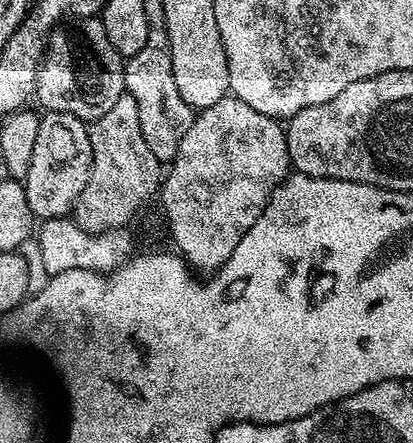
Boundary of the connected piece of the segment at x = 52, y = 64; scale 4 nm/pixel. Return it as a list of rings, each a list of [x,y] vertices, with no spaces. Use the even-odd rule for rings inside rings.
[[[93,16],[91,18],[78,18],[75,19],[79,26],[82,26],[82,30],[86,32],[86,36],[90,34],[90,40],[94,42],[96,48],[100,48],[100,60],[104,60],[106,68],[110,70],[110,76],[108,78],[108,88],[106,88],[106,96],[96,100],[96,102],[88,102],[88,106],[80,106],[78,104],[74,106],[72,104],[72,84],[70,84],[70,74],[64,70],[64,62],[62,58],[66,56],[64,54],[64,46],[62,42],[54,42],[53,34],[49,34],[46,39],[46,49],[43,59],[40,64],[40,71],[38,72],[38,80],[36,81],[36,92],[34,95],[35,101],[40,101],[44,105],[45,111],[53,110],[54,112],[66,112],[70,116],[80,118],[84,123],[91,124],[96,119],[106,116],[106,112],[110,112],[112,105],[126,93],[124,88],[124,64],[125,59],[121,58],[120,53],[114,48],[114,44],[110,44],[110,40],[106,40],[106,28],[100,23],[99,17]],[[70,108],[72,111],[70,112]]]

